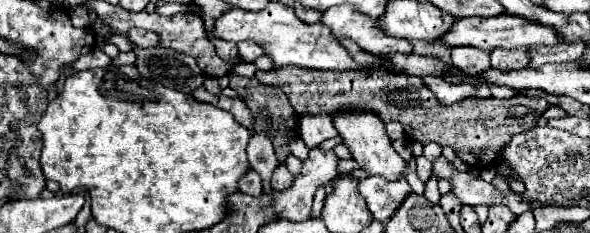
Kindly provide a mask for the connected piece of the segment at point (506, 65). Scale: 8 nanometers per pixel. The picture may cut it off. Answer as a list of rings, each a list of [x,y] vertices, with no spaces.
[[[496,48],[492,50],[492,68],[510,72],[510,70],[520,70],[530,64],[530,54],[528,48],[516,48],[516,50],[502,50]]]

